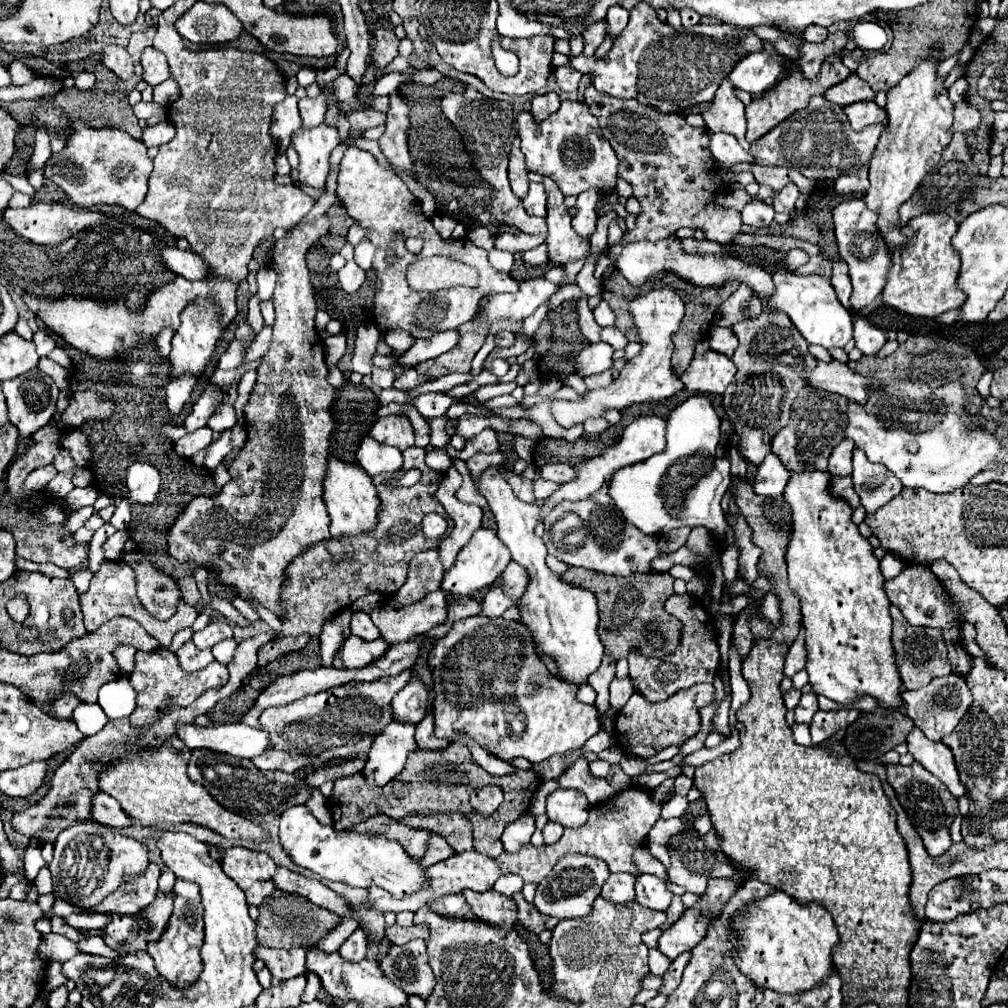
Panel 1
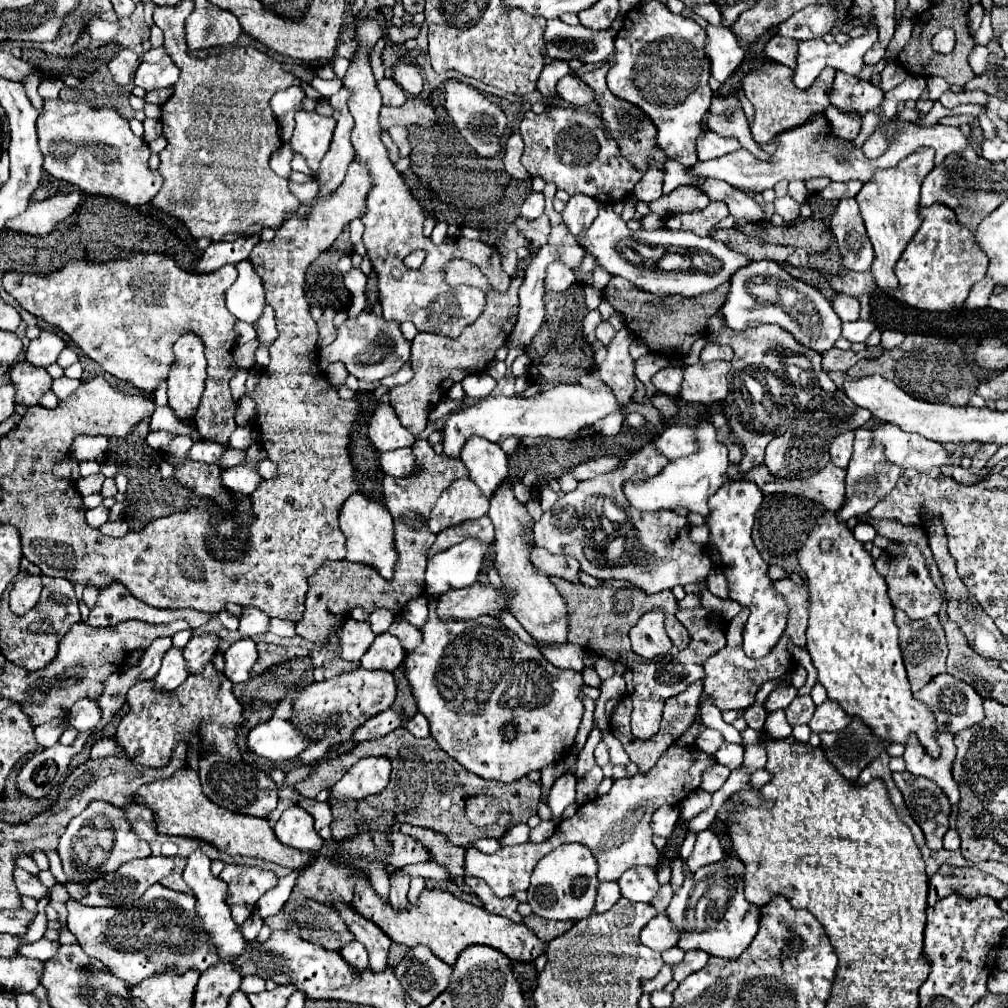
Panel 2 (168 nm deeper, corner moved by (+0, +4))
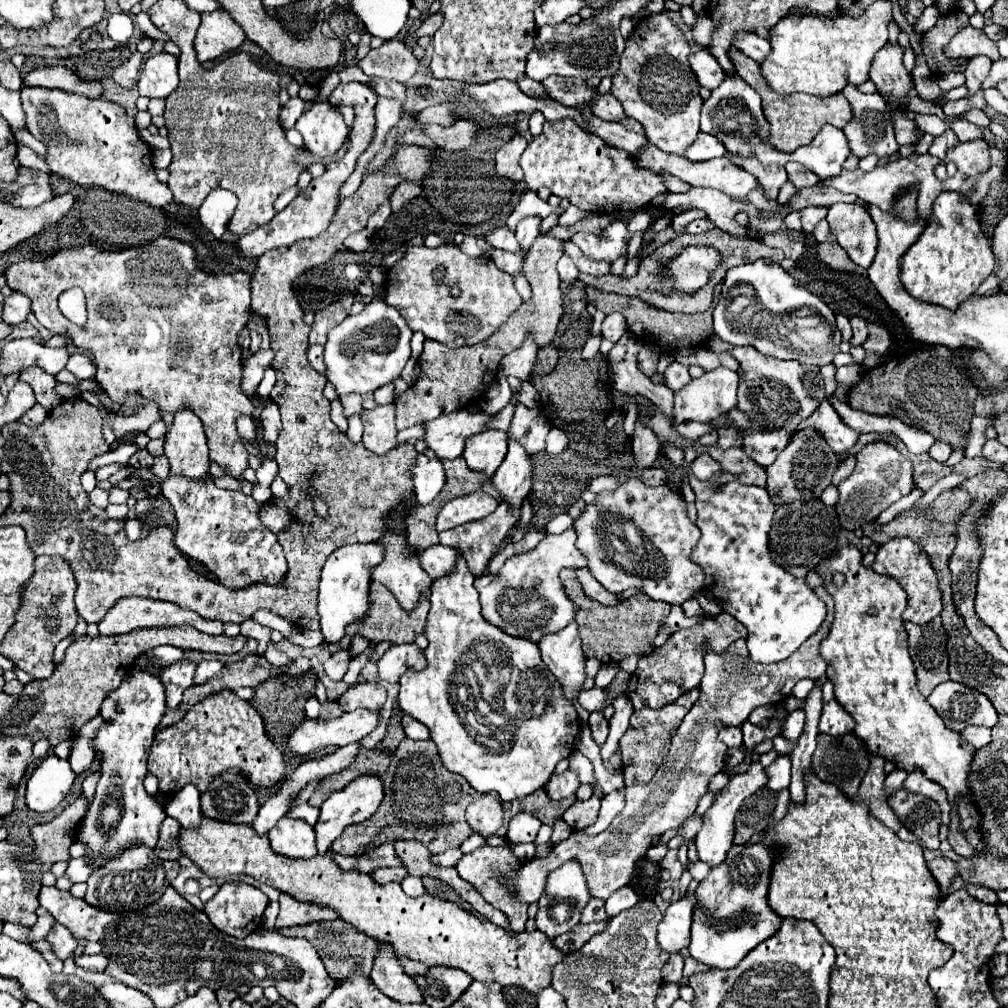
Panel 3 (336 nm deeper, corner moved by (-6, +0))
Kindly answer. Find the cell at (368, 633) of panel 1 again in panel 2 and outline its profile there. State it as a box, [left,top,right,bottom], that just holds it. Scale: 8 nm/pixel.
[339,618,375,660]

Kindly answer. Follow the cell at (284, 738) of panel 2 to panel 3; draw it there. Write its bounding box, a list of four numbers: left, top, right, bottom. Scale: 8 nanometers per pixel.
[289,712,381,756]

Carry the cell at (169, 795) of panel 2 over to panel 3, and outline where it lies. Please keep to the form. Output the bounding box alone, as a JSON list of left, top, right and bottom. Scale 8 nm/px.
[179,818,563,994]

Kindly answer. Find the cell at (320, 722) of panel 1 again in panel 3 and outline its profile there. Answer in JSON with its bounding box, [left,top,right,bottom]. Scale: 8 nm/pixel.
[339,682,387,712]

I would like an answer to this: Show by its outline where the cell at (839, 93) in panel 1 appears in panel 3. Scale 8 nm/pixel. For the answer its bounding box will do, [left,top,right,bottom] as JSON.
[843,84,899,160]

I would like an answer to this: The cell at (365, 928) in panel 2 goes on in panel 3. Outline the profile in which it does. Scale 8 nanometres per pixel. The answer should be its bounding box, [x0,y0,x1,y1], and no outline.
[371,944,423,1002]

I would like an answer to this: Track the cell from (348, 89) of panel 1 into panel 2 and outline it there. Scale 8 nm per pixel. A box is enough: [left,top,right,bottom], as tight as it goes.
[311,78,343,98]

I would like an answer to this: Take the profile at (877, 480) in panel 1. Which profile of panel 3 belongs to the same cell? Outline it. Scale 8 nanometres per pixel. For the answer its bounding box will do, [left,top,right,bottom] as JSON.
[835,442,915,530]

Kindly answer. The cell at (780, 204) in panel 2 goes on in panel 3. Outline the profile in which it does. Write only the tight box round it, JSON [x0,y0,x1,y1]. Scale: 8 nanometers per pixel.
[801,206,827,234]

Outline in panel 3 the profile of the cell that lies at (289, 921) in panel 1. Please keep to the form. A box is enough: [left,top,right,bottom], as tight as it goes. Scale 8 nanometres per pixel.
[279,918,377,982]

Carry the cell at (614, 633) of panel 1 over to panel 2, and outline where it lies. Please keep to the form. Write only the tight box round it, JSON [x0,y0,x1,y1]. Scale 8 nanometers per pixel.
[551,578,689,666]

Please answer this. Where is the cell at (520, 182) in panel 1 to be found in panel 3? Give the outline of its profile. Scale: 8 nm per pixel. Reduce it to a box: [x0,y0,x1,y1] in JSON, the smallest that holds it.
[497,134,527,182]

